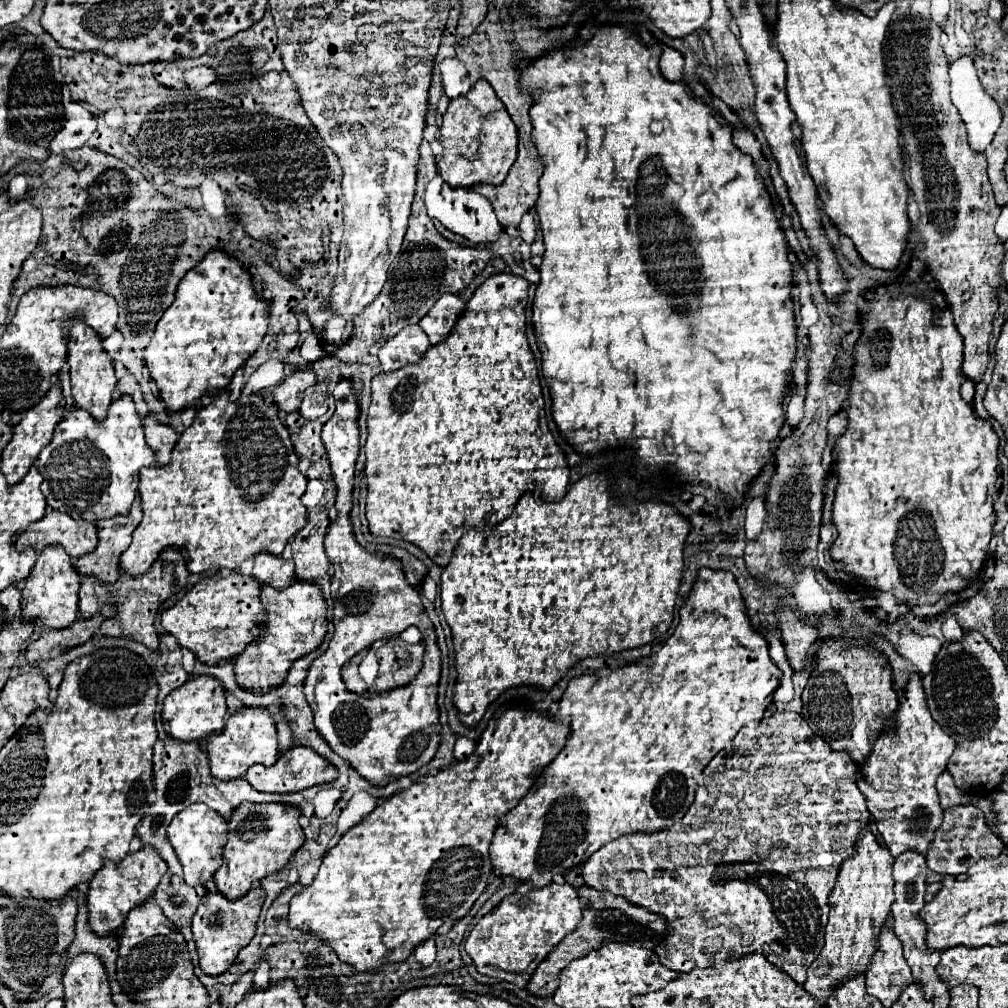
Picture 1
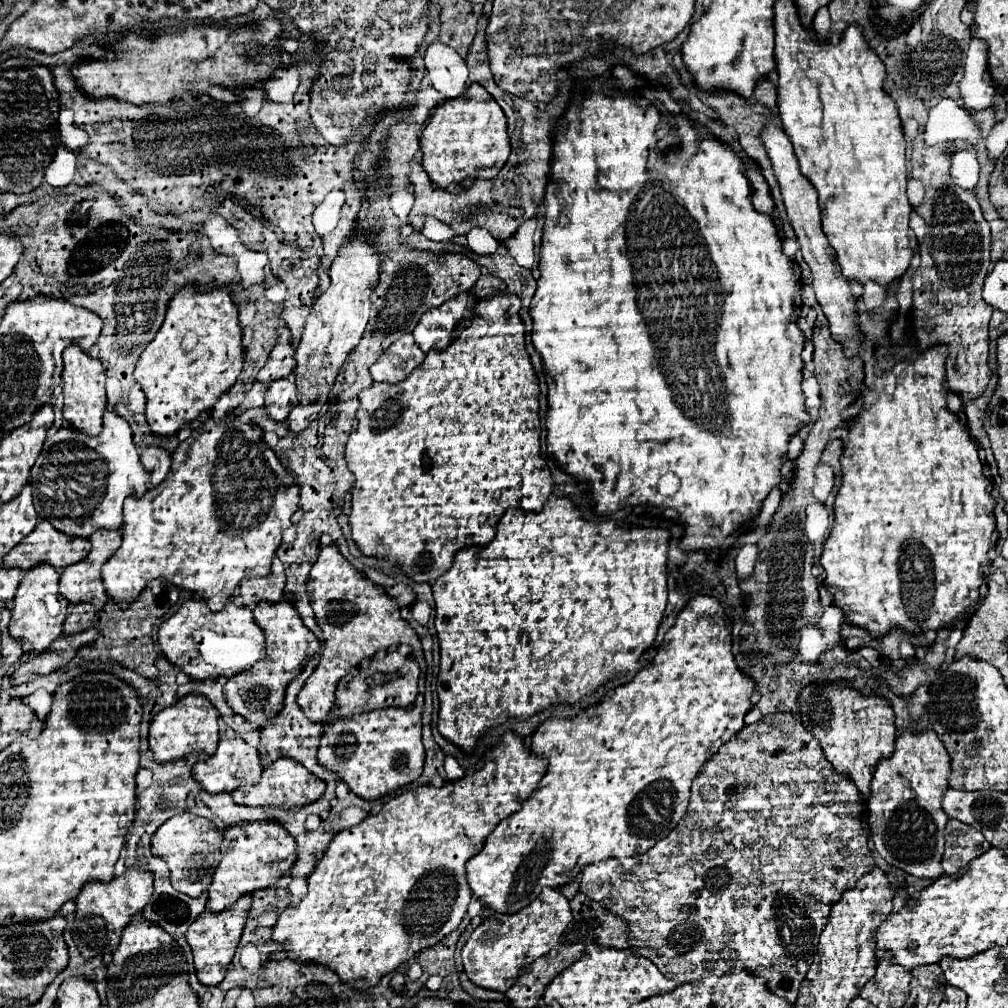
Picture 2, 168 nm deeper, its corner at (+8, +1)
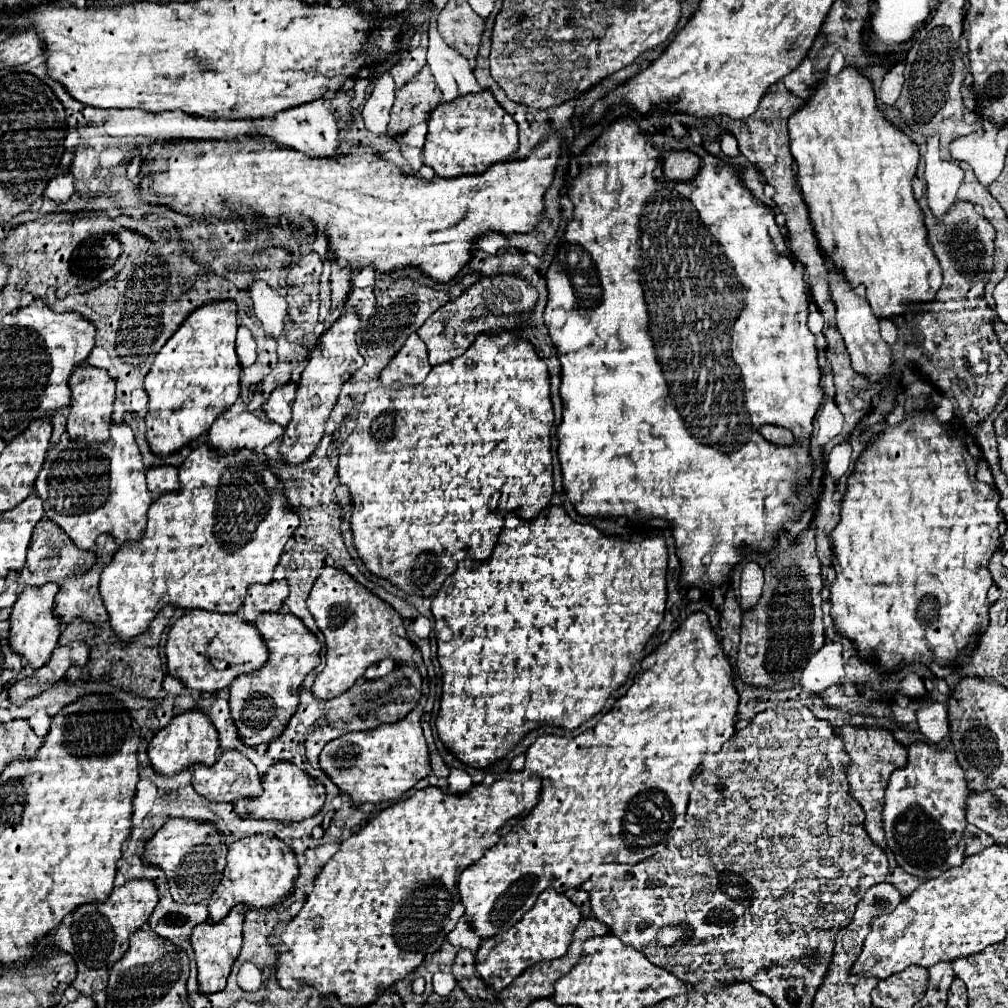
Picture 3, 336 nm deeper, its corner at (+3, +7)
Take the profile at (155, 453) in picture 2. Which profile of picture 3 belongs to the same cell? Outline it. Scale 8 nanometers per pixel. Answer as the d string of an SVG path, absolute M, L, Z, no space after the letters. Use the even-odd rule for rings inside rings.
M154 467L146 473L148 489L154 497L160 497L164 493L176 493L180 489L178 471L174 467Z

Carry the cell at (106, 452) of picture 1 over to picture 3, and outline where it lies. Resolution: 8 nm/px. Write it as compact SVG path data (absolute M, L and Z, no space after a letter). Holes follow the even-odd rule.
M126 423L112 425L108 443L70 441L66 435L46 453L44 467L36 479L36 493L44 501L44 513L60 525L78 549L90 551L98 535L108 533L120 545L140 543L146 511L152 495L146 487L146 467Z

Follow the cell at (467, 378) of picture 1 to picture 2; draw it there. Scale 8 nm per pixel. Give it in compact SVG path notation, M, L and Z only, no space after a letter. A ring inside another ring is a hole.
M495 291L491 297L477 301L473 309L473 317L463 319L455 329L455 339L447 349L429 351L425 361L415 367L415 371L399 383L373 383L369 389L359 393L361 407L357 411L357 427L355 433L349 435L347 441L347 463L349 471L355 475L353 499L351 499L351 533L355 543L365 555L387 557L393 565L399 565L407 575L411 575L417 583L433 583L439 575L443 575L455 557L455 551L471 545L485 545L493 539L495 527L501 515L509 507L521 507L525 511L541 511L543 503L549 499L553 491L553 477L549 467L541 457L541 421L539 421L539 383L525 351L525 325L519 319L521 299L509 291Z

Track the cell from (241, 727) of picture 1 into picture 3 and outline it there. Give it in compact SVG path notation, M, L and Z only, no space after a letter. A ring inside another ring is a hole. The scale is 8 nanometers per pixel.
M238 751L222 753L220 759L212 767L194 765L192 769L192 787L198 795L208 799L210 803L236 803L238 799L252 799L262 795L262 777L250 759L246 759Z

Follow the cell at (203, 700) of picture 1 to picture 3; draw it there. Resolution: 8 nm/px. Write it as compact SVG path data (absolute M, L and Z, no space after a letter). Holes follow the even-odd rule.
M190 711L190 713L182 713L182 715L174 717L170 721L170 725L166 729L158 731L154 735L154 739L150 741L150 745L148 745L150 765L154 767L156 773L166 775L166 777L174 777L182 769L190 769L192 765L198 765L198 763L214 765L218 753L220 753L220 749L218 749L218 731L198 711Z

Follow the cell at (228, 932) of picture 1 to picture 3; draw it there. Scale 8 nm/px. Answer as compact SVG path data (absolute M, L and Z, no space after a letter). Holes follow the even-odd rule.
M236 905L222 923L202 923L194 927L190 943L194 949L196 965L198 965L198 993L210 995L218 993L226 987L226 979L230 975L230 969L240 953L242 947L242 921L244 921L244 905Z

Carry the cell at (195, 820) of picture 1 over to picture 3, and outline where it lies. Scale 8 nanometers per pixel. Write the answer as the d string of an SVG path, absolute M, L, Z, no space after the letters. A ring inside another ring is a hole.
M170 819L148 843L142 861L160 867L166 875L172 899L182 905L202 903L210 899L216 885L222 879L226 865L226 843L224 835L214 823L198 823L186 819Z

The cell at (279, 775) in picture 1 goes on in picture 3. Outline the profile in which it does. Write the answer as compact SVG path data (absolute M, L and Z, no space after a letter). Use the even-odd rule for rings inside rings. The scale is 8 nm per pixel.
M278 761L274 763L264 781L262 781L264 793L256 797L254 801L238 801L234 805L234 811L240 817L250 819L270 819L270 821L282 821L282 823L296 823L308 817L314 817L324 807L324 787L320 781L314 781L310 775L300 771L296 765Z

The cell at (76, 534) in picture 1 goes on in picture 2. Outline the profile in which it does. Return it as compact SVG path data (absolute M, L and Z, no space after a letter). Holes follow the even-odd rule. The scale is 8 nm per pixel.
M41 521L19 545L9 551L5 565L29 569L35 567L35 563L51 563L61 569L85 559L89 551L89 539L69 537L63 531L57 531L49 521Z

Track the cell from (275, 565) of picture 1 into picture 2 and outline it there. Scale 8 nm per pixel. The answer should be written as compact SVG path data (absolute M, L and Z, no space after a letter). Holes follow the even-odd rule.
M265 575L265 577L245 577L241 581L241 601L243 605L255 607L259 601L281 601L285 575Z

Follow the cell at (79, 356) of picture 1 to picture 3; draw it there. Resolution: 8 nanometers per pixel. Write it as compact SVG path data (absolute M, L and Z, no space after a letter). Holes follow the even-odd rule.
M80 365L80 369L72 373L68 387L72 391L72 405L68 415L68 437L72 441L84 439L88 443L108 441L110 425L112 425L112 405L114 405L114 379L108 375L106 369Z

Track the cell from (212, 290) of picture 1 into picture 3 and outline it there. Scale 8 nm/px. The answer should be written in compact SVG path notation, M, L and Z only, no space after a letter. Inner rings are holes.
M220 301L218 305L204 305L202 309L196 309L186 323L170 337L170 341L162 347L158 357L154 359L154 365L150 373L144 379L144 389L148 393L148 413L146 413L146 441L150 445L150 451L158 457L168 457L182 447L190 445L194 439L204 435L216 417L224 413L228 407L232 407L240 395L240 363L234 349L238 329L238 315L236 305L232 301Z

